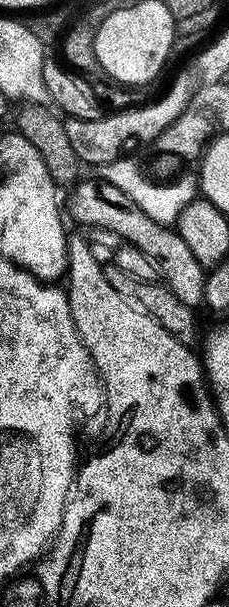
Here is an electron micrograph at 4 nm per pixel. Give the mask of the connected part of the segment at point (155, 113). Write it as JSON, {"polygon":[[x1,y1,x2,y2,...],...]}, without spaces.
{"polygon":[[175,81,164,97,159,97,156,101,149,102,148,105,139,105,136,109,113,115,109,113,97,120,68,118,64,124,73,150,82,164,89,163,92,167,98,167,116,161,120,155,126,154,128,152,126,151,127,141,154,142,181,115,187,101,191,98,192,90,190,84,187,86,183,81]]}

